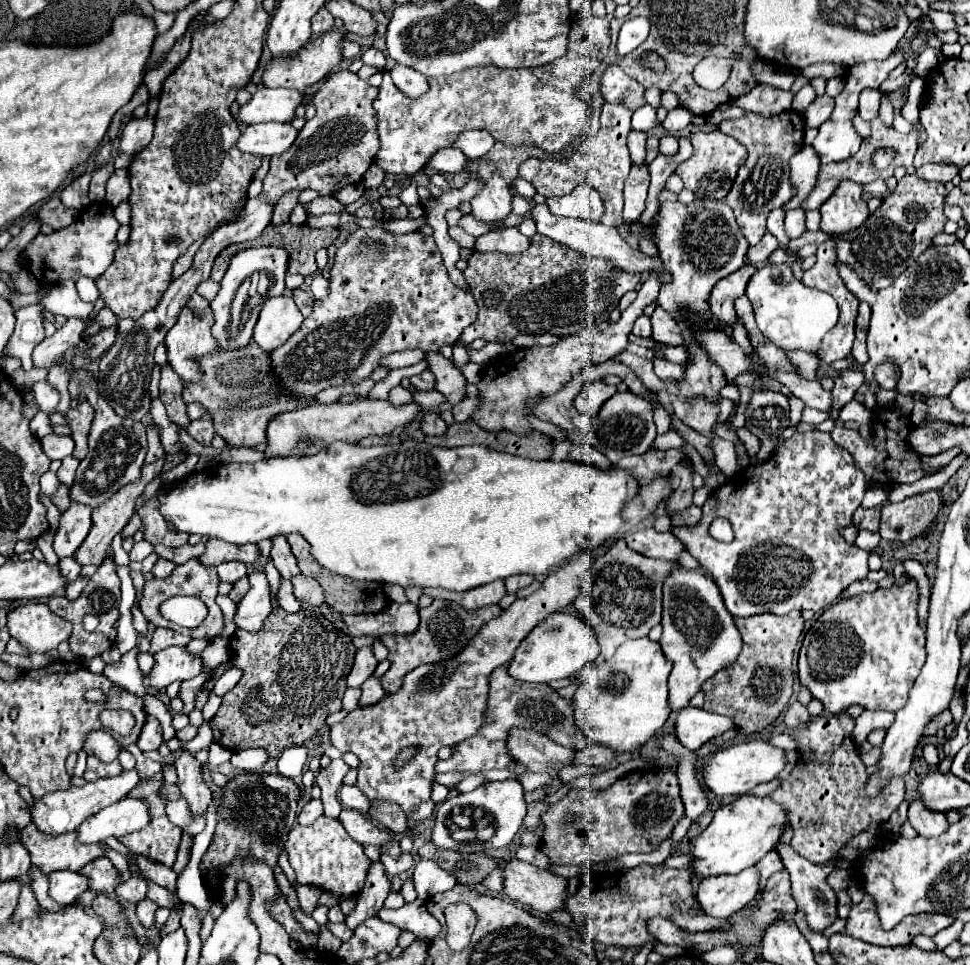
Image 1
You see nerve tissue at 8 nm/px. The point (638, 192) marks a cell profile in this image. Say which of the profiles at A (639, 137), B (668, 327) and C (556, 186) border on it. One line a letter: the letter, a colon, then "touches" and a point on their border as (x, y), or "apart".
A: touches (639, 165)
B: apart
C: touches (623, 192)

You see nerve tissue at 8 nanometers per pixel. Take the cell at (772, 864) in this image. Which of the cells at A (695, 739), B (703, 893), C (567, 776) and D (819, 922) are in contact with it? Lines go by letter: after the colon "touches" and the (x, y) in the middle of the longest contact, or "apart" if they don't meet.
A: apart
B: touches (758, 884)
C: apart
D: touches (780, 858)

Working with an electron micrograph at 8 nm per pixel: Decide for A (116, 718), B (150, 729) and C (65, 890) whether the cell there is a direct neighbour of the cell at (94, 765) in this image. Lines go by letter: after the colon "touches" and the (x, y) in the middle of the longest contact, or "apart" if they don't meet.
A: apart
B: apart
C: apart

